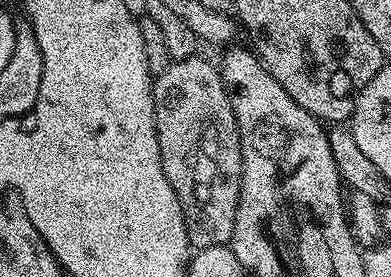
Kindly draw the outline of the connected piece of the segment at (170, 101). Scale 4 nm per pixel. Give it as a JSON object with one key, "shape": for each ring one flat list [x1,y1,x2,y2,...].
{"shape":[[196,54,187,59,167,62,167,67,159,75,157,72,153,80,154,124,160,145,160,161,164,177,168,177,176,193,176,201,180,201,184,225,188,229,188,241,194,249,225,247,229,244,242,180,242,146,236,125,236,113,232,113,232,103,228,101,221,70,202,58,201,54]]}

